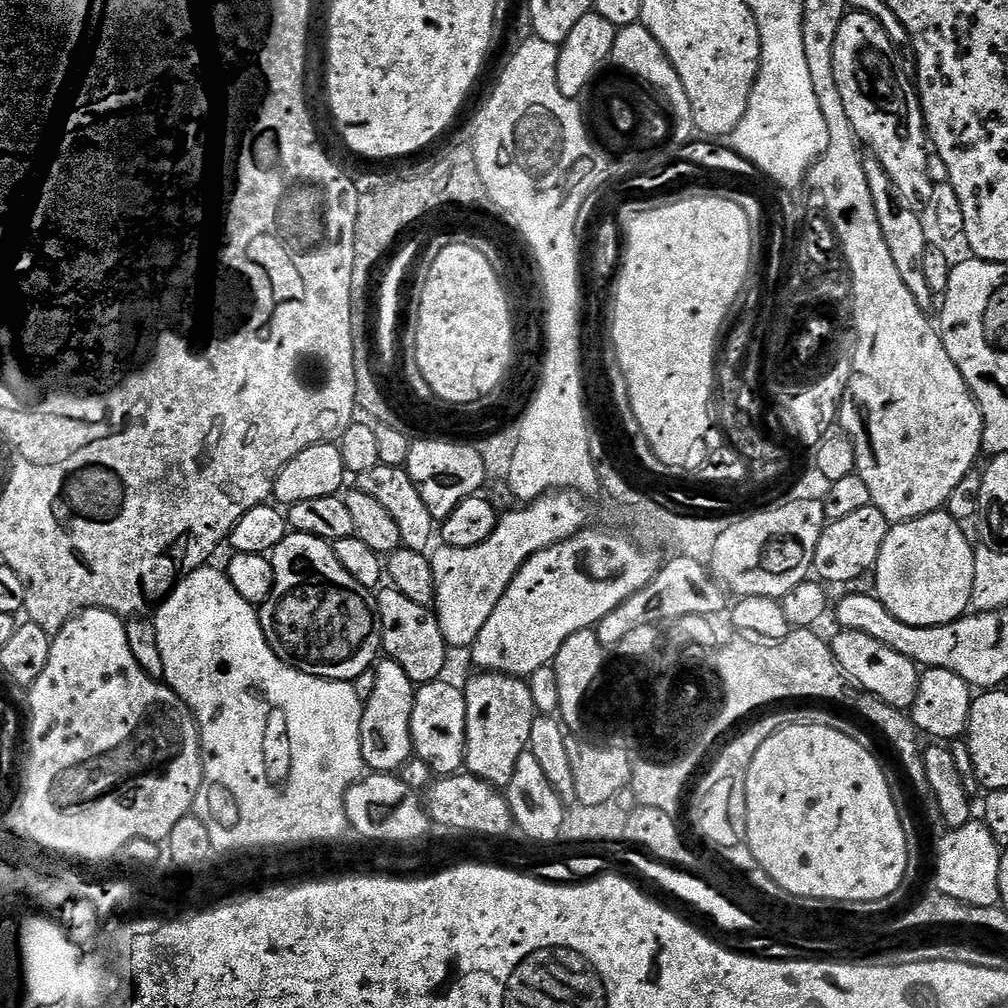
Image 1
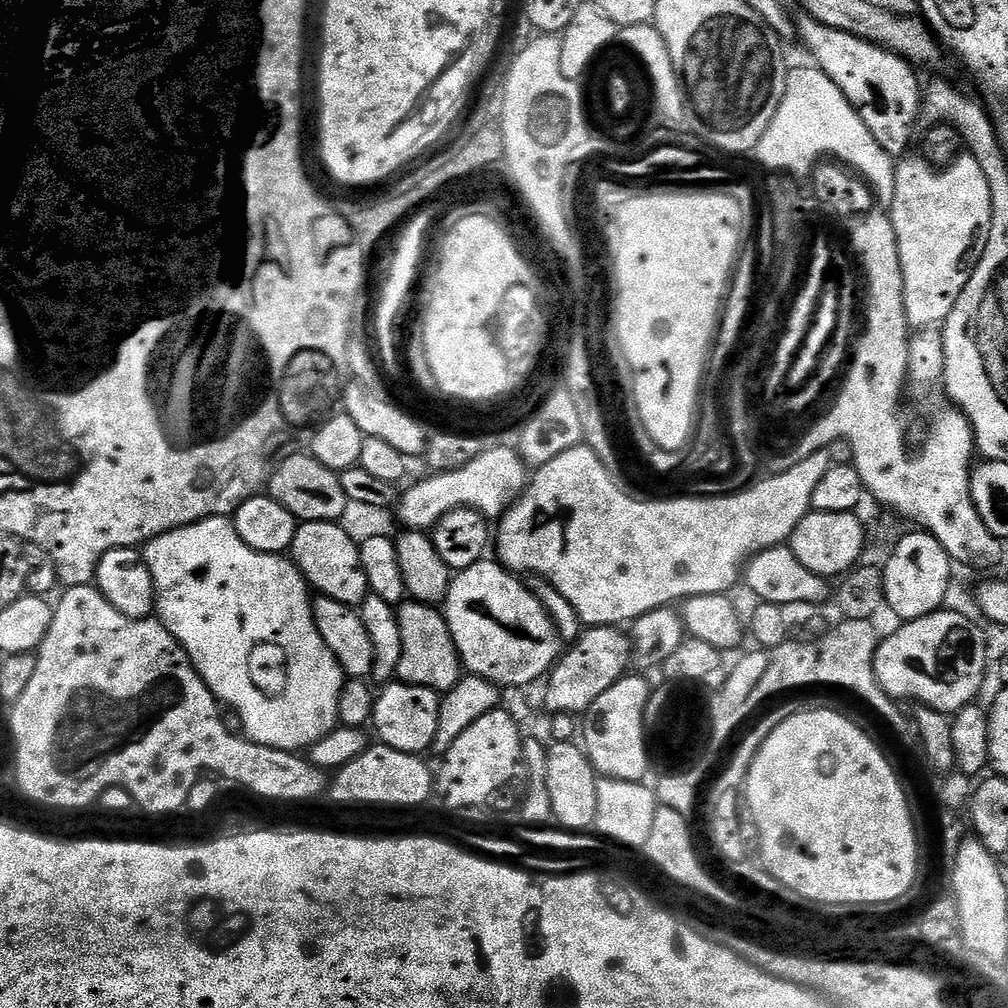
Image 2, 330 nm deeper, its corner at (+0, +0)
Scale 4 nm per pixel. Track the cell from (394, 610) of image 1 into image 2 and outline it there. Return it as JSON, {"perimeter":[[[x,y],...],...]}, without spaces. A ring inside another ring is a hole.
{"perimeter":[[[408,598],[396,608],[396,617],[398,630],[402,630],[402,658],[398,658],[396,667],[399,683],[432,688],[437,694],[450,691],[461,678],[462,665],[443,611]]]}

